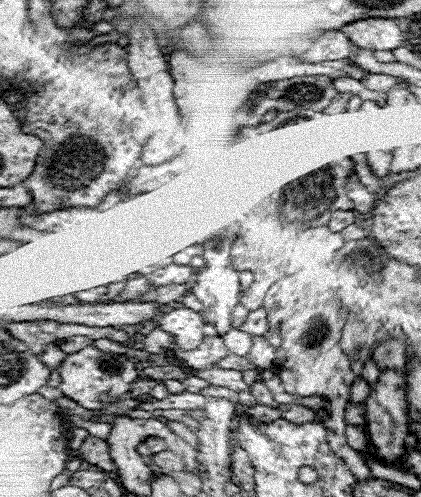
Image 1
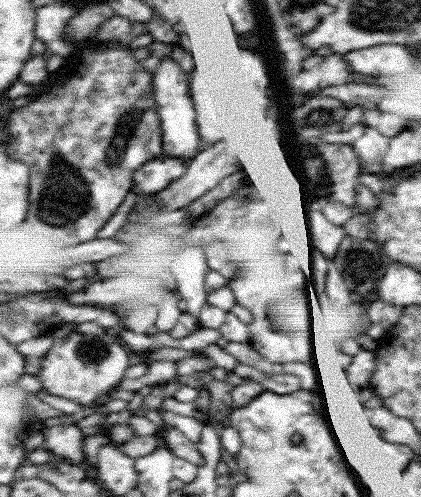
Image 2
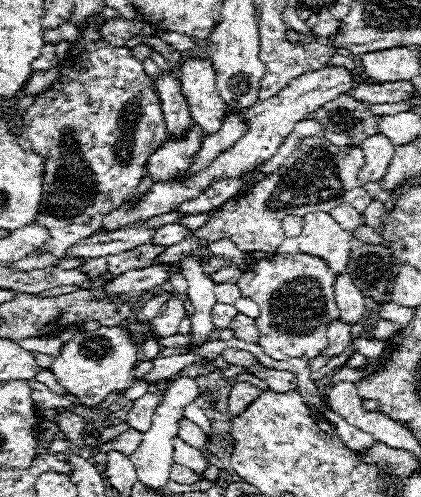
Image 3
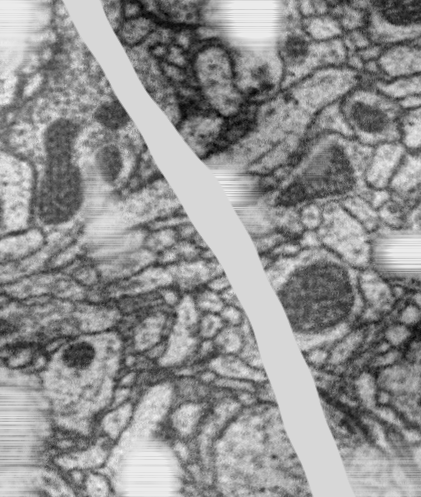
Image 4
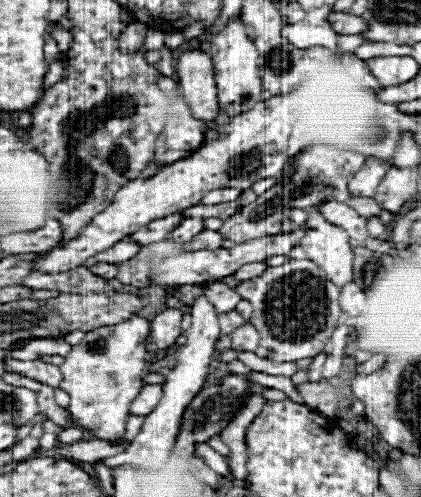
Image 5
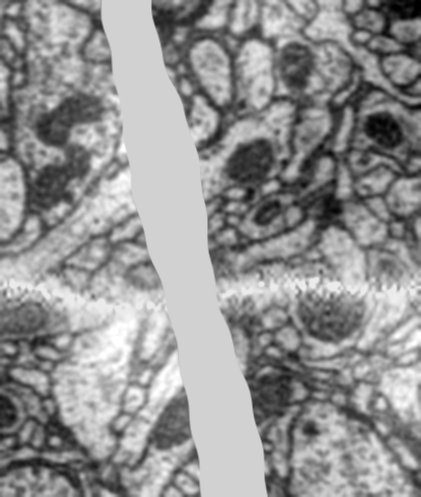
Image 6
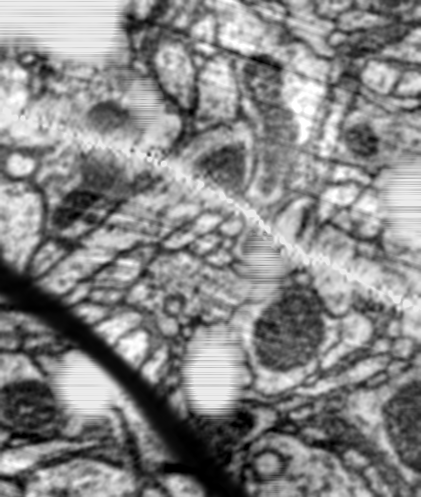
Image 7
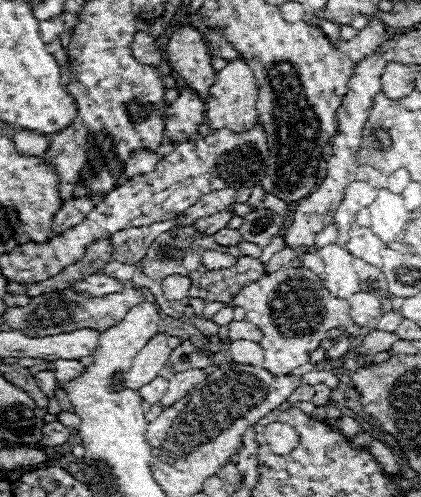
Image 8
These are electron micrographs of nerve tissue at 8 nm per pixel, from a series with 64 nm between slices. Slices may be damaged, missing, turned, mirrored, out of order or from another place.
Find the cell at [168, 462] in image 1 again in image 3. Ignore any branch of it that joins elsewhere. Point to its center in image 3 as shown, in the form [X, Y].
[126, 444]

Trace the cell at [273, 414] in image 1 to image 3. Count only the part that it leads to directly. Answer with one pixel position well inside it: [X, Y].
[243, 395]

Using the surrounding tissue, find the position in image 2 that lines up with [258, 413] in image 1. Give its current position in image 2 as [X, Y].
[239, 384]

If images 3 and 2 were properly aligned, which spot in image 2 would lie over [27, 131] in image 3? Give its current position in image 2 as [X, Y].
[15, 140]

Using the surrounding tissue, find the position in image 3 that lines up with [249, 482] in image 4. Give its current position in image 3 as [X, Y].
[271, 471]

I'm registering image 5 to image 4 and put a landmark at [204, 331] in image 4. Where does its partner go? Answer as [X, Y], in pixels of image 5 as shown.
[220, 323]

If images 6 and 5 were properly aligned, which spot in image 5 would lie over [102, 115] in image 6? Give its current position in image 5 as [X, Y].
[141, 111]

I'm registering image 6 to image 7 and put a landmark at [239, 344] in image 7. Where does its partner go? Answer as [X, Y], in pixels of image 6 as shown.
[285, 309]

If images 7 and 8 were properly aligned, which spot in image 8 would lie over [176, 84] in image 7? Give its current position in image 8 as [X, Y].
[195, 80]

